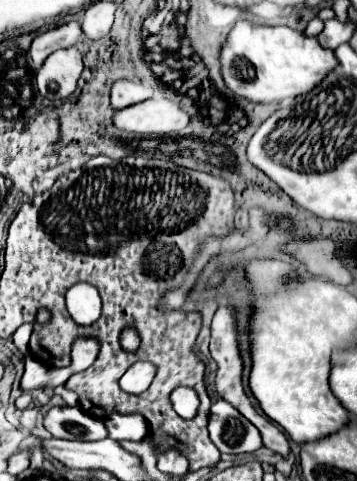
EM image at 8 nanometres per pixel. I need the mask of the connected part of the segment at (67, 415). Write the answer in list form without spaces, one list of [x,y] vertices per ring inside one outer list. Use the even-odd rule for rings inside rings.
[[[54,406],[44,416],[44,428],[54,438],[62,440],[104,440],[108,438],[106,424],[98,418],[84,414],[78,406]]]

